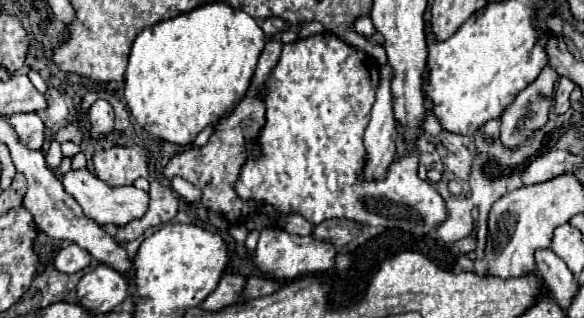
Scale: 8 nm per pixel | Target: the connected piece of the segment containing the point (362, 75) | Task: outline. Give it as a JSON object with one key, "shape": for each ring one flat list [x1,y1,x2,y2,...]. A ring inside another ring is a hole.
{"shape":[[321,32,309,38,301,38,295,40,291,44,283,44,283,52,281,58,277,62,277,66,273,68,273,74,269,78,269,82,265,84,265,104,267,104,267,124,261,130,259,136,259,148,261,154,259,158,249,158,247,164,241,170,241,176,235,184,235,190,239,194,241,200,255,200,259,204,271,204,275,206,279,212,289,214,289,212,299,212,303,214,311,224,319,224,323,220,329,218,349,218,353,222,365,224,365,226,385,226,385,228,403,228,405,232,411,232,415,236,425,236,429,234,433,228,437,228,439,224,443,224,447,220,447,206,443,196,425,180,421,180,417,176,417,154,411,152,407,156,403,156,401,160,393,160,393,164,389,166,389,174,385,180,373,182,373,180,363,180,363,166,365,166,365,146,363,146,363,132,369,124,369,116,371,116,371,106,375,102,375,90,379,86,379,64,363,50,355,50,353,46,345,44,343,40,339,40,335,34,329,32]]}

